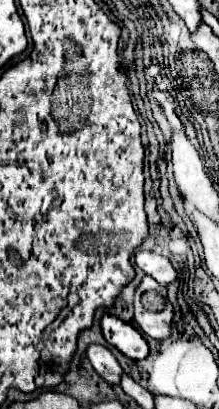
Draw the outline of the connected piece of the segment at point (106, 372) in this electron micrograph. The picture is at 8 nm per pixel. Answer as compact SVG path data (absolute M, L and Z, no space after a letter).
M92 343L92 345L88 345L88 349L86 349L86 357L90 359L94 371L96 371L104 381L118 385L120 375L122 375L122 369L120 369L116 357L114 357L106 347Z

